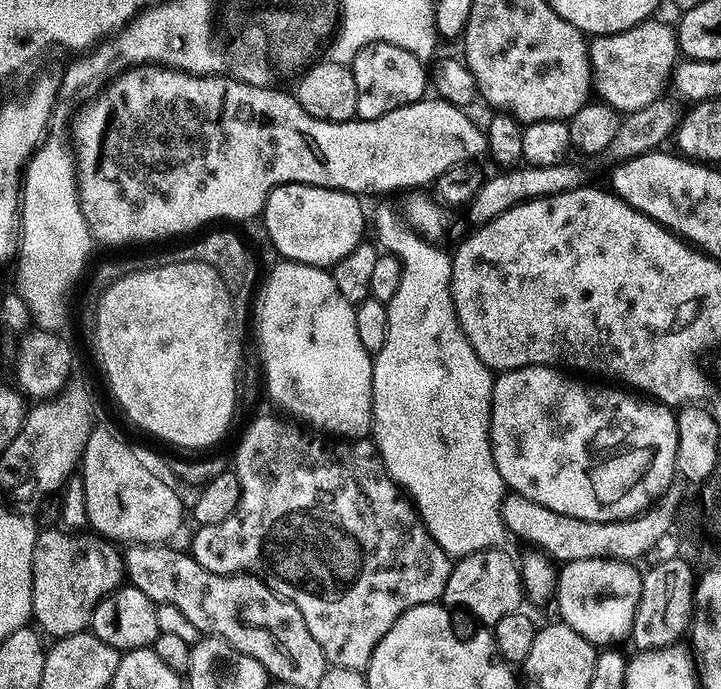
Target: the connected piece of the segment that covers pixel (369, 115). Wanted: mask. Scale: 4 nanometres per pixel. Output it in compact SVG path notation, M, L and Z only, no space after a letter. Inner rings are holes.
M386 42L362 46L350 67L354 74L354 87L358 89L356 116L362 120L382 118L382 114L390 114L390 110L398 110L402 106L425 99L424 87L427 89L430 84L425 61L410 54L410 50L402 50L402 46Z

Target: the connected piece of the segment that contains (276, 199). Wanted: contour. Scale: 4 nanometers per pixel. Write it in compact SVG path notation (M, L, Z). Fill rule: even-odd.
M279 184L268 196L268 201L262 213L264 228L272 239L272 244L281 252L283 259L298 264L311 264L314 268L331 269L354 246L365 239L364 208L357 197L351 192L342 192L339 188L319 188L309 184Z

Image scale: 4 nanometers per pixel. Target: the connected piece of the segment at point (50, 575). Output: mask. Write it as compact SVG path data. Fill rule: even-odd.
M60 528L43 529L37 535L32 563L32 620L45 637L51 638L85 631L98 602L126 580L124 557L113 543Z

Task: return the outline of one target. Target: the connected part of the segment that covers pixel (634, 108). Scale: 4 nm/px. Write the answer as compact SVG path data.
M653 22L635 24L625 32L616 32L612 36L598 36L591 41L590 52L593 57L604 56L607 52L617 52L616 60L620 65L617 68L608 68L605 72L597 71L594 76L594 88L601 92L603 103L609 104L621 114L637 112L646 106L656 104L656 95L660 92L660 71L664 64L654 57L648 56L644 47L651 40L660 36L660 28Z

